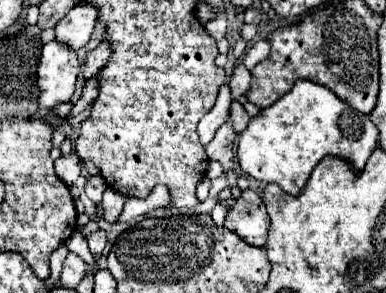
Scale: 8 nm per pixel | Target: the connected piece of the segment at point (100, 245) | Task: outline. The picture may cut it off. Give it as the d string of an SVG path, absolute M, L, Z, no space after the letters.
M98 230L98 232L90 234L86 240L88 240L88 248L90 248L94 260L98 260L100 254L102 254L102 250L104 250L104 246L106 246L106 232Z

